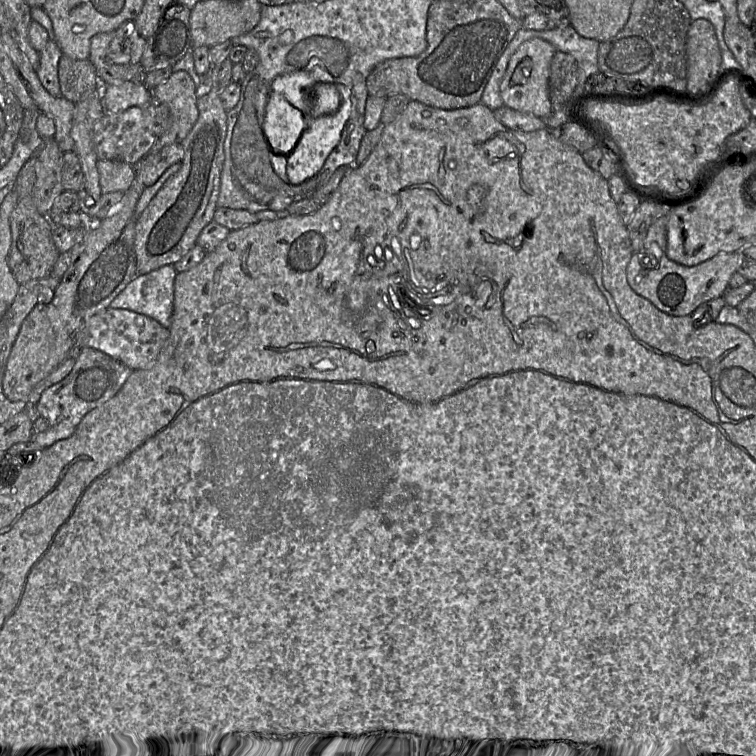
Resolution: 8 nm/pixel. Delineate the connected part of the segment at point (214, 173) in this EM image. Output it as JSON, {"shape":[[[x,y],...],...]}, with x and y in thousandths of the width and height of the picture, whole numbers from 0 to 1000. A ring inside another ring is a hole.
{"shape":[[[275,118],[266,122],[261,140],[262,157],[238,189],[243,198],[238,224],[221,237],[180,291],[177,331],[181,365],[239,344],[259,324],[266,306],[283,288],[298,210],[300,147],[291,124]]]}

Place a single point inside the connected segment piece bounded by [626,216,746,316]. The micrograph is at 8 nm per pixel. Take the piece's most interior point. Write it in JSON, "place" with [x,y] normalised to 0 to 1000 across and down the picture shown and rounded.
{"place":[893,382]}

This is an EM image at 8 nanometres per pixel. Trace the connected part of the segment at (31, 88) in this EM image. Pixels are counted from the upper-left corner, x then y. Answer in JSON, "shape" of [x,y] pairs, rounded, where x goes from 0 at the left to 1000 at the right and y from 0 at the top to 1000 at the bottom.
{"shape":[[[3,41],[1,49],[8,67],[25,101],[33,110],[49,144],[53,149],[70,157],[74,168],[71,184],[77,189],[78,196],[83,202],[97,200],[98,187],[94,181],[94,171],[99,138],[85,128],[70,128],[57,115],[48,94],[36,75],[26,67],[16,48],[11,42]]]}

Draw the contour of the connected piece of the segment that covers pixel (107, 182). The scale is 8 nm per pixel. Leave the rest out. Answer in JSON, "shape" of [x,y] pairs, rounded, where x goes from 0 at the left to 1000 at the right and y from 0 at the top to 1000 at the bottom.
{"shape":[[[130,212],[135,257],[151,253],[167,254],[179,238],[177,220],[157,212]]]}

